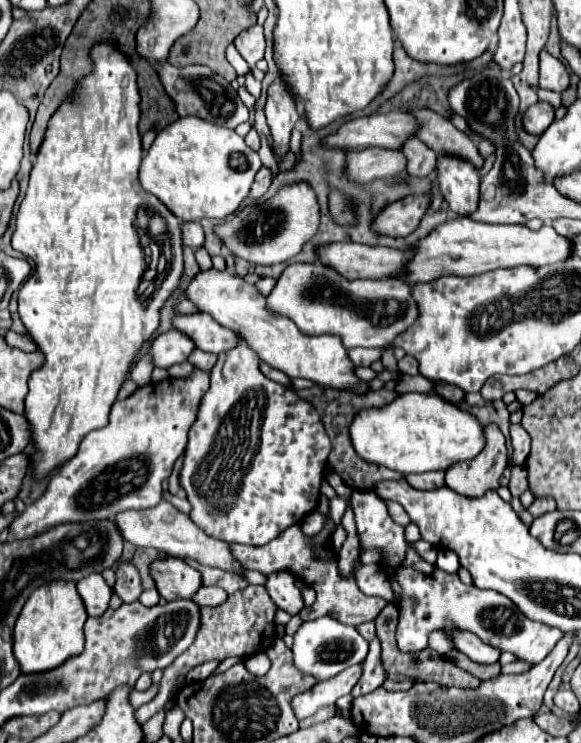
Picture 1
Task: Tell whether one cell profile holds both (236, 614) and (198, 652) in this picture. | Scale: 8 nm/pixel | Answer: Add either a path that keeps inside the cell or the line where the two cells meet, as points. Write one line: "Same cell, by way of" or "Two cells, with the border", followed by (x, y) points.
Same cell, by way of (206, 649)

